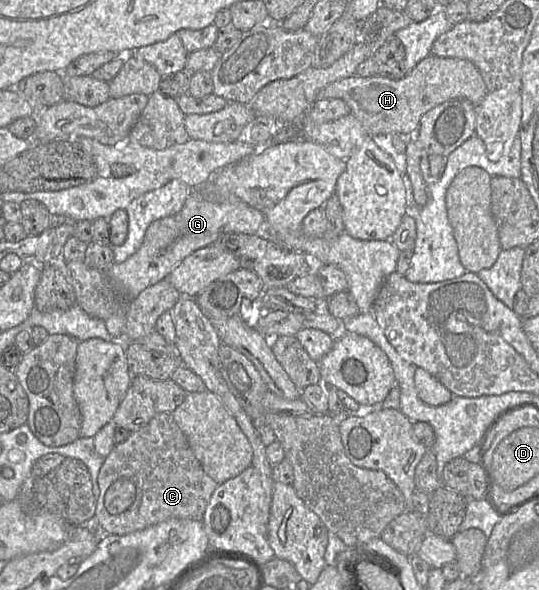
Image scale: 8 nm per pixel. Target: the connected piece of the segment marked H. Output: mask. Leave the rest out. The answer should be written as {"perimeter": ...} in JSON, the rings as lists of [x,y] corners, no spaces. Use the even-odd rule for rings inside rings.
{"perimeter":[[[429,55],[400,80],[391,80],[380,75],[353,75],[329,84],[317,94],[317,100],[342,99],[368,135],[377,137],[386,145],[387,141],[383,139],[393,134],[414,135],[421,117],[444,102],[465,98],[478,106],[487,93],[483,77],[472,62],[460,58]]]}

